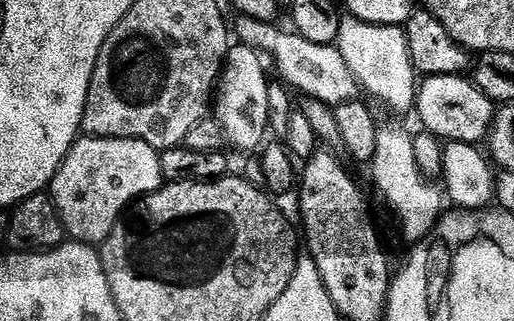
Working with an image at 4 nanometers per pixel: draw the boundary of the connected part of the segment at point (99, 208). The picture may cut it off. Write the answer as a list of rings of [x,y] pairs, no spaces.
[[[85,136],[73,145],[53,176],[51,195],[66,233],[74,241],[100,246],[130,205],[151,195],[162,184],[158,149],[147,146],[147,142]]]

